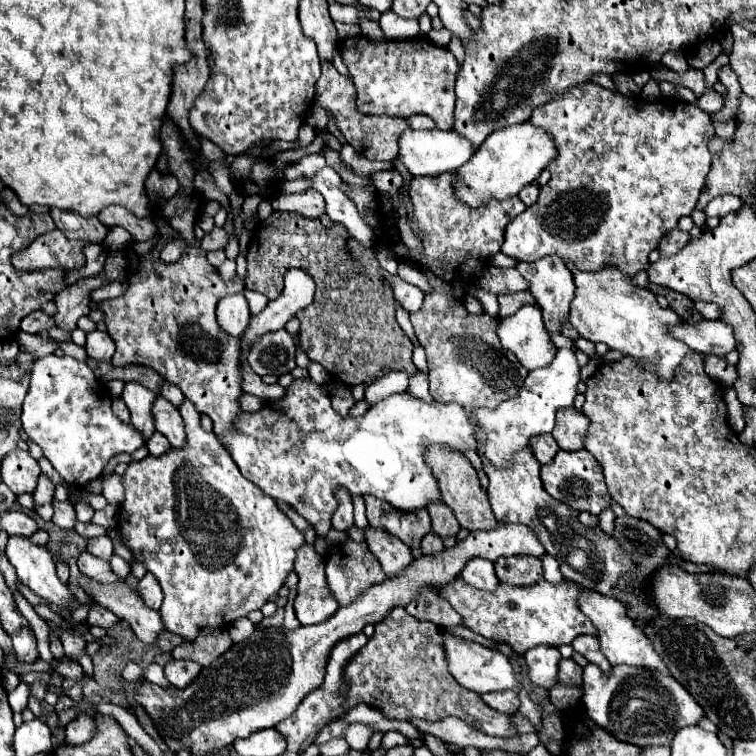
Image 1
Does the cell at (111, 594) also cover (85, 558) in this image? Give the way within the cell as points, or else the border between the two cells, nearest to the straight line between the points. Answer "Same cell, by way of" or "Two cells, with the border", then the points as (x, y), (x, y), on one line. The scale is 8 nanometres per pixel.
Two cells, with the border (81, 576), (89, 578), (90, 581), (98, 582), (100, 585), (111, 585), (119, 583), (121, 581)

